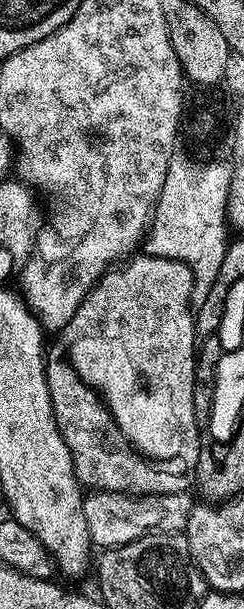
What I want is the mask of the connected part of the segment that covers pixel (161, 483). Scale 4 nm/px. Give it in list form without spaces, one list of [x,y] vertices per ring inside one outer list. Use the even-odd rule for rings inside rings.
[[[137,254],[128,262],[122,263],[120,266],[114,267],[112,270],[105,273],[104,276],[98,280],[96,287],[89,292],[88,298],[81,303],[79,310],[75,312],[71,318],[71,322],[67,322],[67,326],[62,328],[57,340],[47,352],[47,359],[45,361],[45,377],[47,378],[47,386],[51,394],[51,402],[53,403],[53,413],[55,414],[55,422],[61,431],[63,442],[67,446],[67,450],[73,459],[73,469],[77,475],[78,484],[84,486],[89,490],[96,490],[98,492],[121,492],[126,496],[154,496],[155,494],[171,494],[172,492],[184,492],[194,487],[197,476],[197,463],[201,460],[201,436],[199,433],[199,425],[195,422],[195,402],[193,401],[193,383],[197,381],[197,366],[199,363],[199,334],[193,325],[193,318],[195,315],[194,309],[189,306],[189,295],[193,289],[193,275],[191,270],[183,262],[178,260],[168,260],[167,258],[159,258],[158,256],[150,256],[148,254]],[[95,338],[99,340],[99,352],[97,358],[101,360],[101,370],[103,376],[95,376],[95,380],[99,378],[97,384],[105,384],[111,392],[111,398],[115,398],[115,390],[111,388],[129,388],[125,392],[131,394],[131,400],[123,400],[131,402],[131,408],[111,408],[111,402],[107,396],[101,396],[101,388],[83,388],[83,386],[95,386],[89,380],[80,378],[73,378],[71,374],[72,368],[67,368],[65,364],[73,358],[73,350],[79,342]]]

